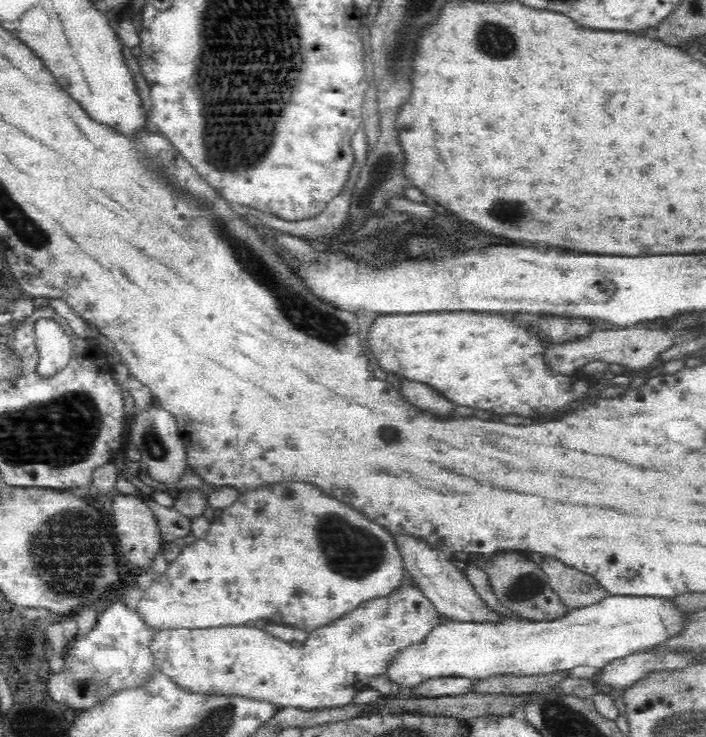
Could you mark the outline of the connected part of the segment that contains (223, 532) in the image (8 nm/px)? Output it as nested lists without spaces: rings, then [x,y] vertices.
[[[288,482],[247,492],[245,495],[240,495],[235,503],[220,511],[220,515],[215,517],[206,534],[189,545],[185,545],[177,558],[169,562],[168,568],[144,590],[144,595],[134,610],[136,615],[152,629],[152,632],[170,629],[252,625],[255,620],[264,618],[269,623],[292,626],[292,628],[298,628],[298,630],[304,630],[304,632],[310,634],[313,630],[318,630],[335,620],[341,619],[342,616],[352,612],[365,600],[372,600],[394,592],[394,588],[398,588],[402,584],[402,578],[404,578],[403,558],[397,547],[395,536],[388,532],[387,528],[376,524],[361,512],[350,508],[350,506],[342,504],[342,501],[328,498],[326,494],[312,484]]]

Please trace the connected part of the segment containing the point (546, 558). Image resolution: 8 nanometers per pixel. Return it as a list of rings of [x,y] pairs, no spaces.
[[[542,554],[539,567],[548,577],[553,591],[572,609],[597,603],[609,595],[592,575],[576,570],[549,554]]]

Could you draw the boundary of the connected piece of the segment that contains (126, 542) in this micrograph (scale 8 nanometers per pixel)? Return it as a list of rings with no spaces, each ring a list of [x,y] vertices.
[[[118,495],[113,502],[113,527],[121,548],[122,558],[132,562],[138,570],[138,574],[144,571],[152,558],[157,554],[162,540],[159,536],[159,528],[156,516],[150,505],[140,497],[133,495]]]

